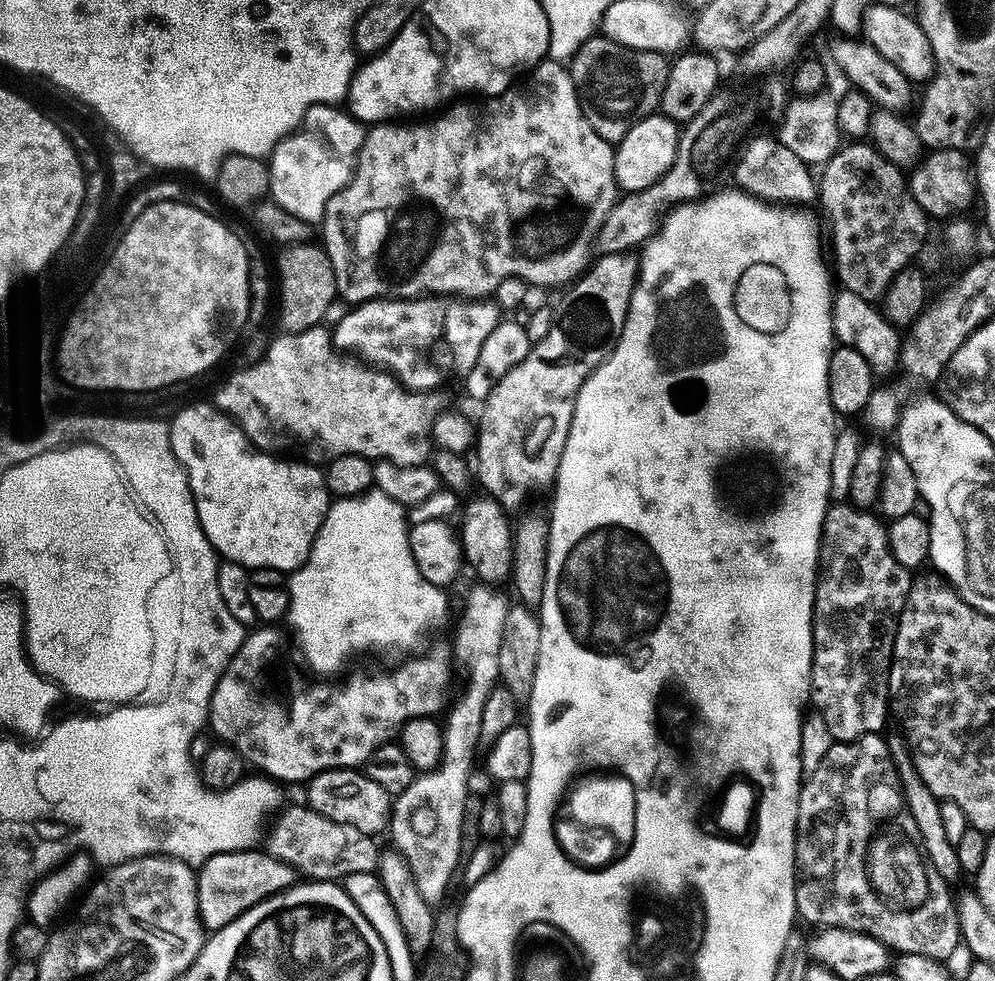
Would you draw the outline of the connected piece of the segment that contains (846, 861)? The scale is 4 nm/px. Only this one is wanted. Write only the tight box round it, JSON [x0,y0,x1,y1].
[796,734,962,962]

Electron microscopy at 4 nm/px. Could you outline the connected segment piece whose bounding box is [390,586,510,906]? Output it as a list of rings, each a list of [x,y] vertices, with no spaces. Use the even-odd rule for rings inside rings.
[[[476,586],[464,600],[464,613],[456,626],[456,638],[450,643],[455,659],[468,675],[468,685],[460,697],[451,701],[442,720],[442,758],[440,765],[429,772],[419,773],[402,794],[392,802],[390,833],[395,851],[408,864],[418,891],[426,902],[436,906],[448,892],[452,875],[457,875],[460,858],[460,835],[464,832],[464,807],[468,804],[468,779],[476,760],[482,734],[482,713],[486,698],[498,687],[500,667],[498,654],[506,626],[510,600],[492,586]],[[456,650],[456,652],[455,652]],[[476,751],[476,752],[475,752]],[[456,863],[457,868],[456,868]]]

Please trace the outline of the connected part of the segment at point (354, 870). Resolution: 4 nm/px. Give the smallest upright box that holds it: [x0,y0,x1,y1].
[266,806,382,882]

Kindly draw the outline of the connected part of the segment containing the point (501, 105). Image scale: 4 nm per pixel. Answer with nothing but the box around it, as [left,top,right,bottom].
[322,59,618,306]

